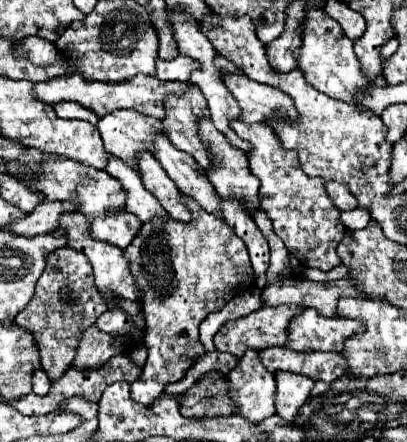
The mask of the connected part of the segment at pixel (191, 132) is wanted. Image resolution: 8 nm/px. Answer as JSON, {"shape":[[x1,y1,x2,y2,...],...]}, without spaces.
{"shape":[[192,85,180,97,166,97,166,119,164,129,168,139,180,151,186,151,194,157,194,161,206,171,210,169,210,157,206,157,206,149,202,149,202,141,198,141,198,117,210,117,206,109,206,99,202,97,200,89]]}

